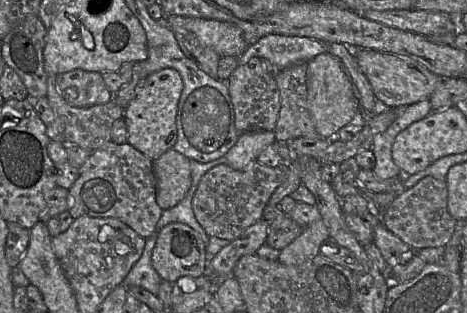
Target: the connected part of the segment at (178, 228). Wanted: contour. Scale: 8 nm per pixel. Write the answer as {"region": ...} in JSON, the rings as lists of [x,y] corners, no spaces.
{"region":[[[172,222],[158,231],[152,253],[152,265],[162,280],[173,283],[184,276],[197,278],[204,274],[207,262],[208,255],[204,240],[188,225]]]}

